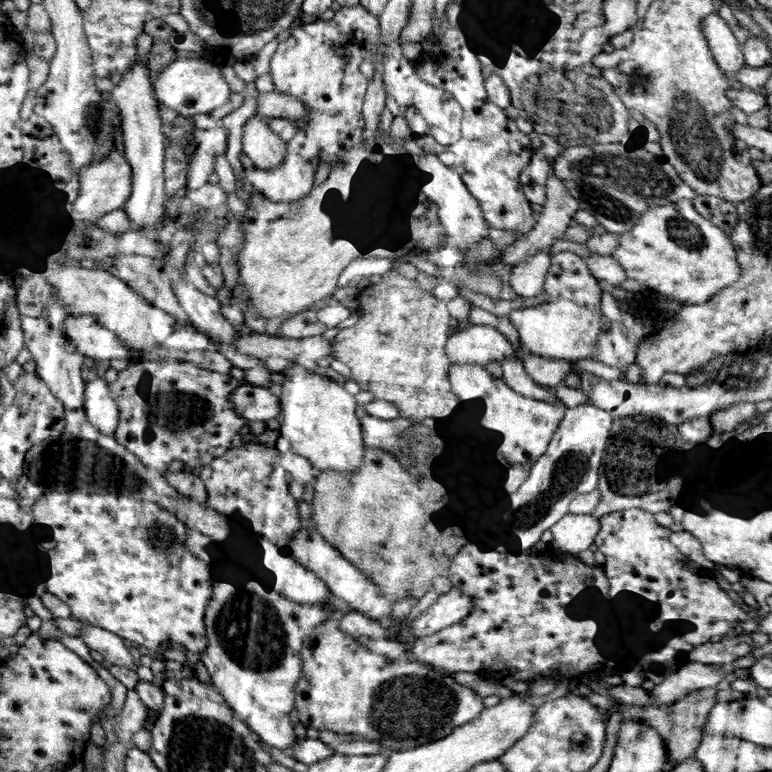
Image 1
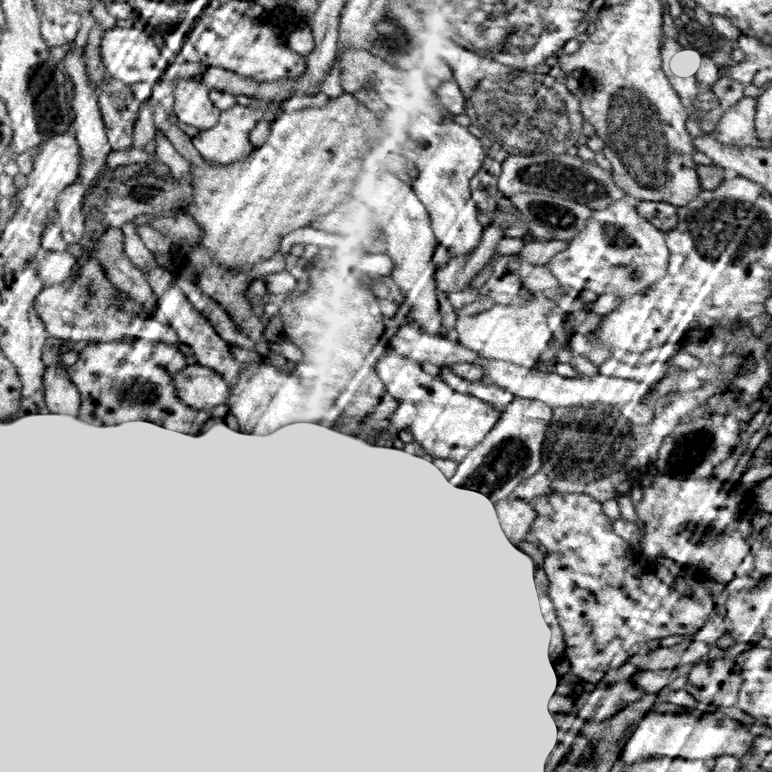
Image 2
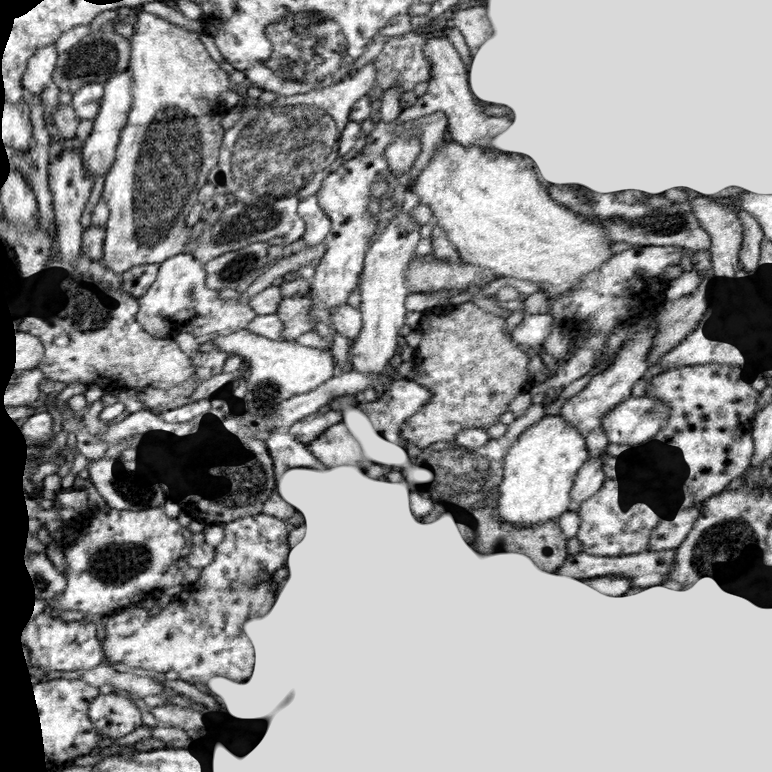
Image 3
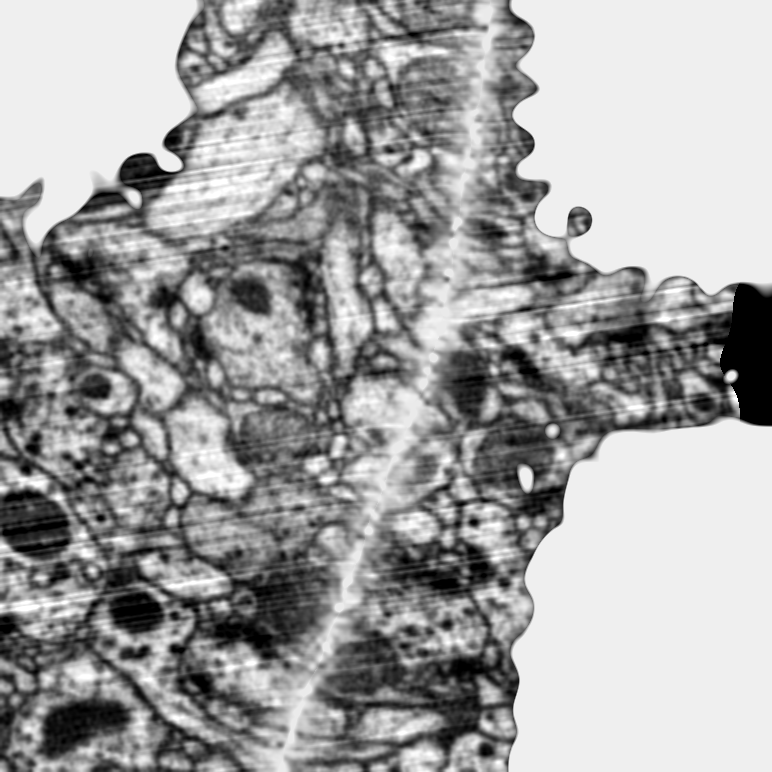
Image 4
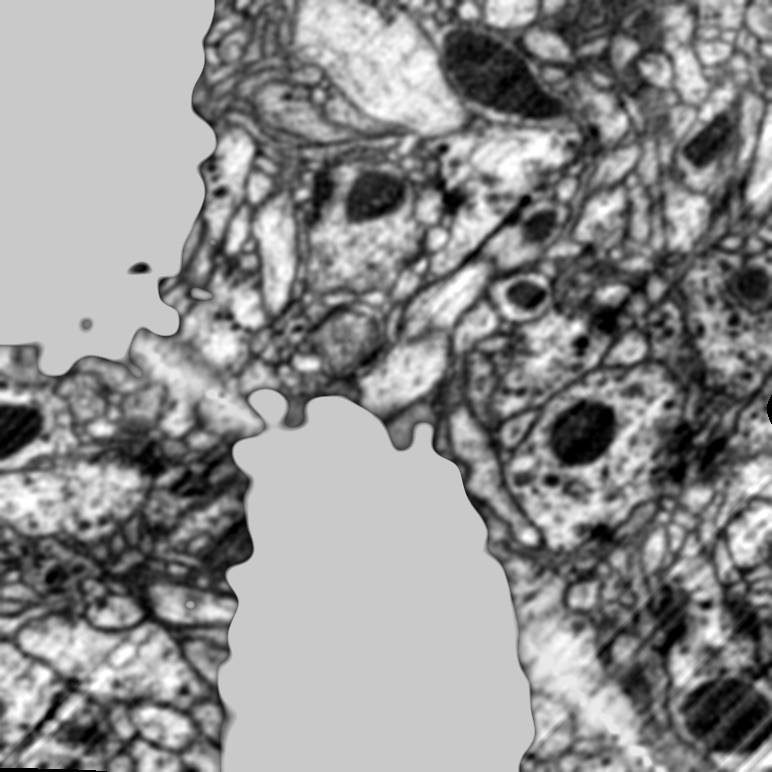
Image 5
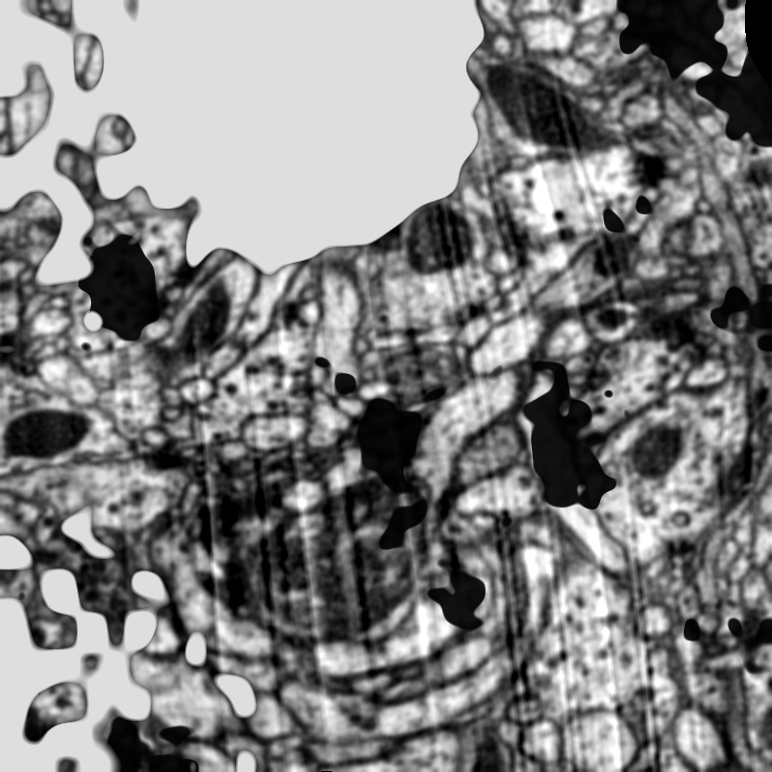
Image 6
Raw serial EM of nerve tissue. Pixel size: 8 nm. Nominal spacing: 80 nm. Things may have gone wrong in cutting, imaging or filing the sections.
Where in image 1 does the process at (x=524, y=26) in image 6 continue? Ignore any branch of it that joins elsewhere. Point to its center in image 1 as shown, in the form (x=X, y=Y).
(x=267, y=152)

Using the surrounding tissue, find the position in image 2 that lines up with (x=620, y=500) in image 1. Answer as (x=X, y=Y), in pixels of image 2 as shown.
(x=566, y=486)

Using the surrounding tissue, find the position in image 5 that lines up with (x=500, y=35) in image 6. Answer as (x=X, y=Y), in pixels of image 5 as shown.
(x=460, y=2)

